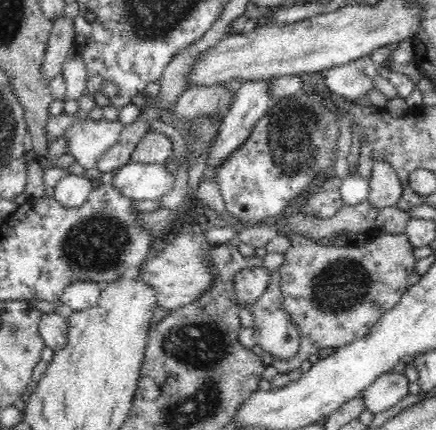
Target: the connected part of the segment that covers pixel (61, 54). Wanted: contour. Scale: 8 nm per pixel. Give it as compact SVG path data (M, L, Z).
M63 17L51 19L52 32L46 47L42 74L46 81L51 81L63 69L63 64L67 61L69 50L75 43L74 21Z

